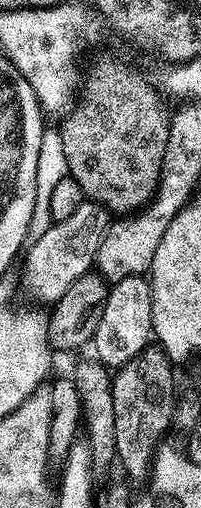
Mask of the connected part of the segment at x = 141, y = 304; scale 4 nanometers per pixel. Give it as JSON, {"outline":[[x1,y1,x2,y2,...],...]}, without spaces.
{"outline":[[143,275,125,277,110,286,101,316,92,339,97,361,110,370,117,370,146,349,153,335,152,302,149,279]]}

